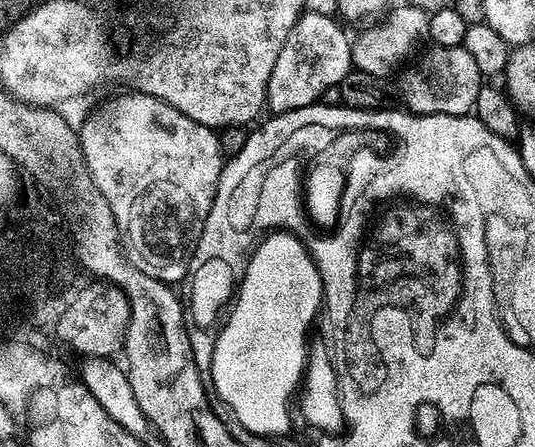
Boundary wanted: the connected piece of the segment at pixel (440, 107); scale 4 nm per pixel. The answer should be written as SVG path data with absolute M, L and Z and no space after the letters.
M436 46L414 66L403 78L403 96L407 99L406 107L415 114L465 115L470 113L476 104L477 93L483 85L483 75L473 59L473 55L461 46Z

